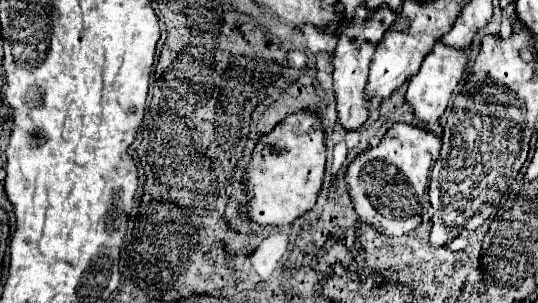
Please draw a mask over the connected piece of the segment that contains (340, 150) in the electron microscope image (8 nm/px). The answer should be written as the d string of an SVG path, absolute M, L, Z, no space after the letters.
M338 143L338 145L334 147L334 163L332 163L332 169L330 169L330 175L332 175L332 185L336 185L336 173L340 171L342 163L344 163L344 159L346 159L346 153L348 153L346 143Z

